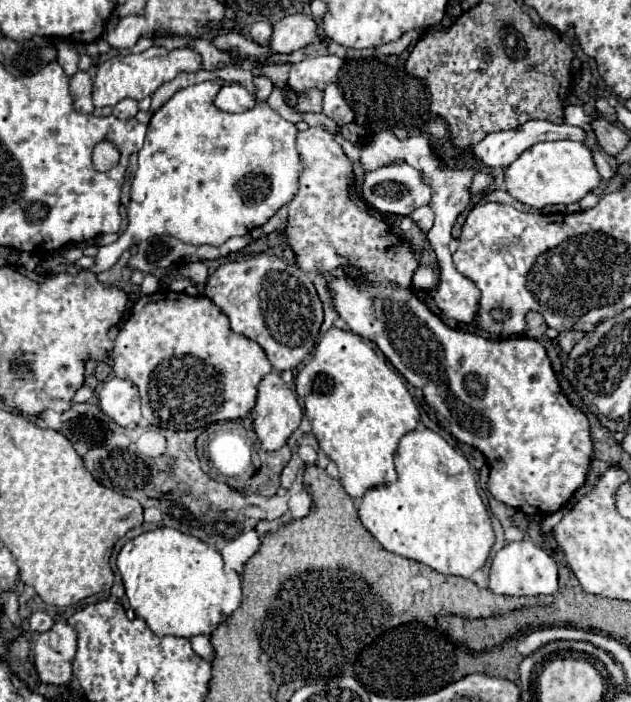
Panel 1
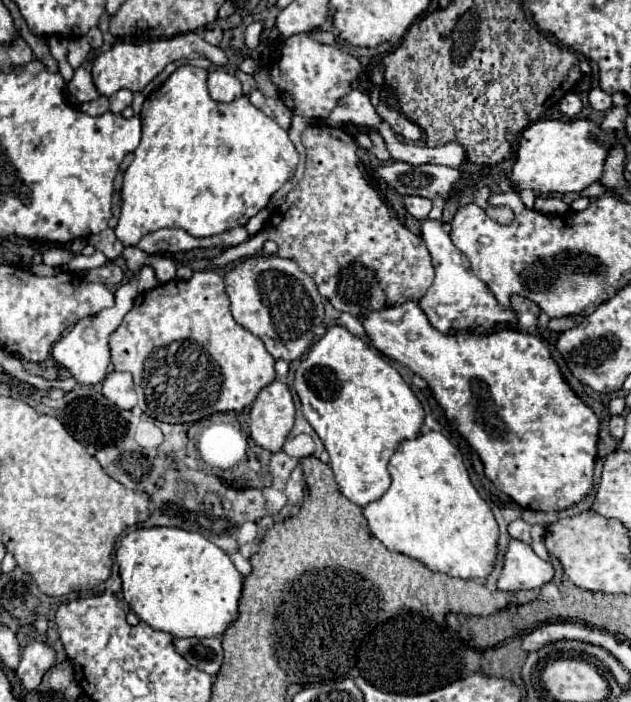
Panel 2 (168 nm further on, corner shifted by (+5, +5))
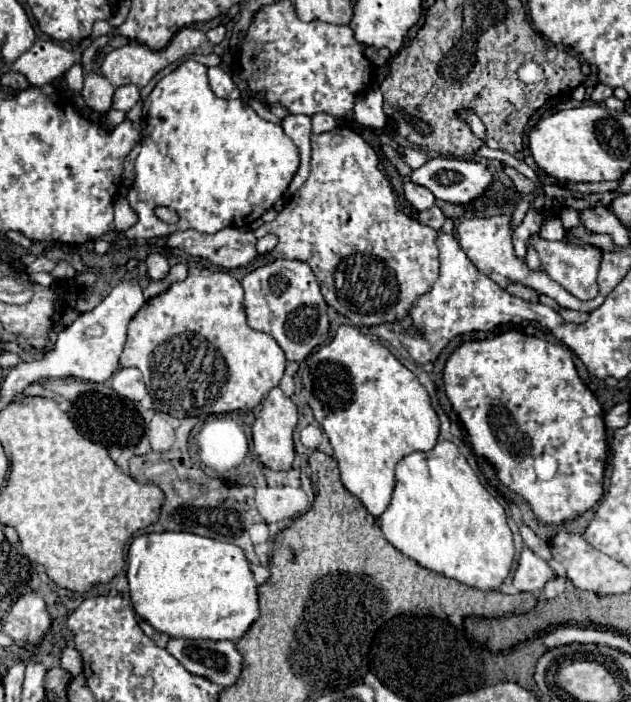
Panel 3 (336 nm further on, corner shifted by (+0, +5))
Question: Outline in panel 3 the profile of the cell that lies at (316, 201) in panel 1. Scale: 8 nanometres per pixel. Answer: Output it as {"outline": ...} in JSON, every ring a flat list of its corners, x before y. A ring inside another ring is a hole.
{"outline":[[338,128,324,134,312,134,310,140,312,160,308,180,272,222,266,222,256,230,256,238,276,234,280,242,272,250,272,256,306,262,324,286,332,286,332,292,322,292,326,304,346,316,354,326,370,328,380,322,404,320,412,302,426,294,438,278,440,262,434,244,438,232,396,210,390,180,378,170,376,152,356,132,350,128]]}

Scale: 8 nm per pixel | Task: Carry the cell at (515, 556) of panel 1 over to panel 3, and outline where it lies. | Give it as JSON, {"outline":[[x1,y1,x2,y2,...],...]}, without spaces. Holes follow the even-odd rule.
{"outline":[[524,548,512,578,514,588,524,592,538,592,550,578,554,578,554,570,548,566,548,562,538,558,530,548]]}

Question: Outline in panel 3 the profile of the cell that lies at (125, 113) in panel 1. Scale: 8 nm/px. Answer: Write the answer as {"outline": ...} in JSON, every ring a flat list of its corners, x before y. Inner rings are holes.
{"outline":[[132,84,120,86,120,88,116,88,112,108,114,108,114,110,128,112,138,100,140,100,140,88,138,88,138,86,132,86]]}

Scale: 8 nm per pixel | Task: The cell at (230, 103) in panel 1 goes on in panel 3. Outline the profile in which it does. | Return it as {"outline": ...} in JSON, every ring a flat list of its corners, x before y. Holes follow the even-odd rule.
{"outline":[[220,66,208,68,208,80,210,80,212,92,218,98,240,98,240,90,234,84,232,76,228,72,224,72]]}

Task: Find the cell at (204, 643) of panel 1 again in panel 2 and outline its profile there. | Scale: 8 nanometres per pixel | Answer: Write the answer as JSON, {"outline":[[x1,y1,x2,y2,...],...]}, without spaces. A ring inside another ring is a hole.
{"outline":[[181,638,173,640,175,650,197,670,207,672,209,676,217,676,223,664,223,648,221,638]]}

